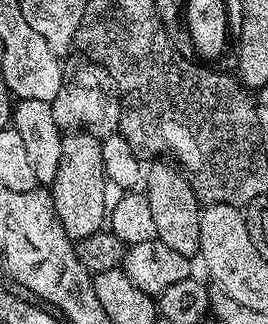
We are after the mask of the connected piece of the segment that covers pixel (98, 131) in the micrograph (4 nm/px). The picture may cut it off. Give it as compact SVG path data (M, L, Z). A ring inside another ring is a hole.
M83 54L75 55L69 55L69 60L63 61L62 86L51 103L54 122L62 130L89 132L90 135L101 138L117 135L120 126L120 95L116 92L116 83L95 60L90 60Z

